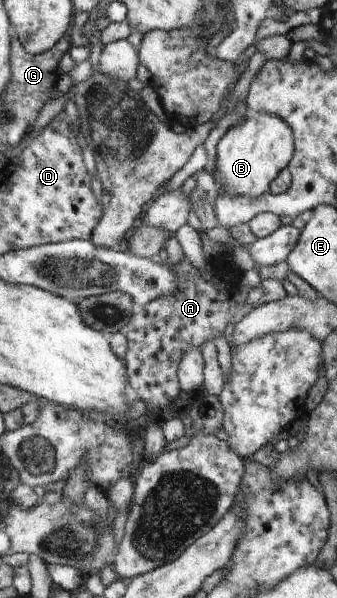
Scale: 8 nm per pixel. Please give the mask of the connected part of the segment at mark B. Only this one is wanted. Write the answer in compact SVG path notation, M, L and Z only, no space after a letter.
M247 112L245 119L229 128L216 147L217 161L212 175L220 191L249 198L268 192L273 179L282 170L290 169L296 155L294 131L289 123L268 112Z

